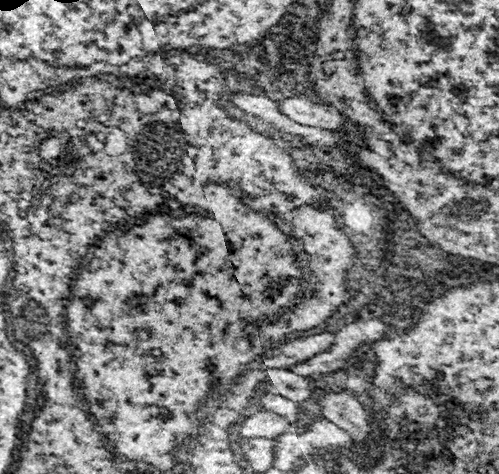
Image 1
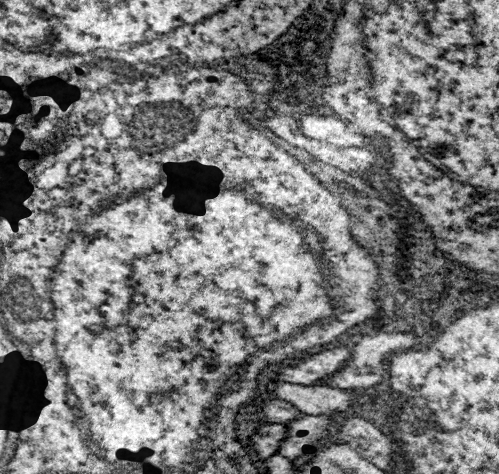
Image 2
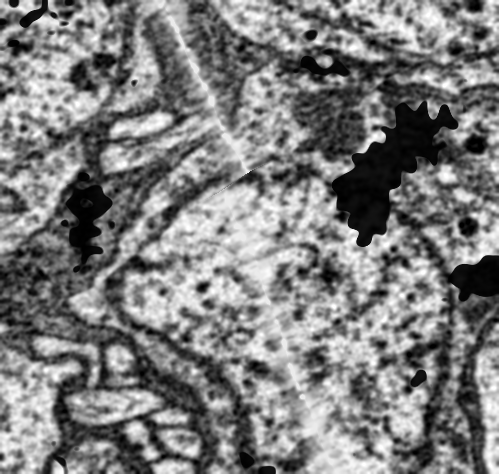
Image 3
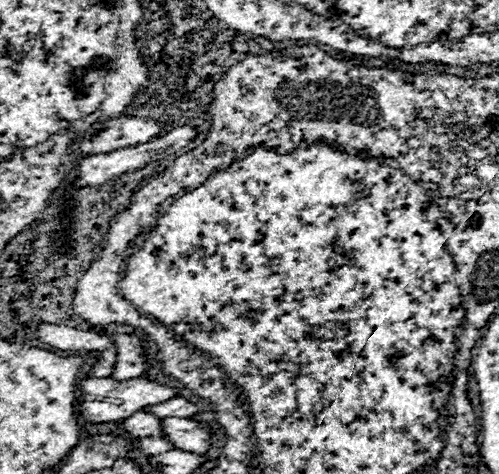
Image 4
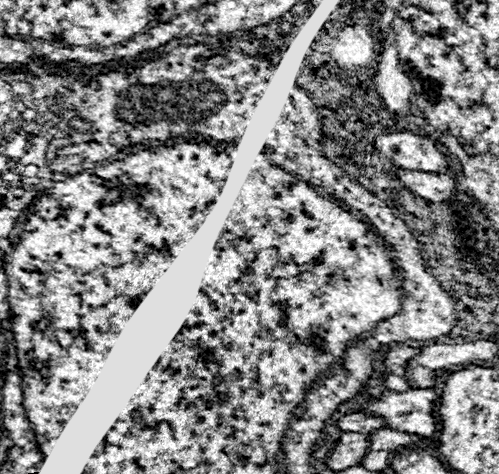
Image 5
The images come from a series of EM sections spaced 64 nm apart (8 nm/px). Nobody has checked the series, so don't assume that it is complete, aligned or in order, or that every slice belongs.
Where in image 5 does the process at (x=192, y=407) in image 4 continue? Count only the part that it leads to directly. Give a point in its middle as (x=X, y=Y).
(x=359, y=423)

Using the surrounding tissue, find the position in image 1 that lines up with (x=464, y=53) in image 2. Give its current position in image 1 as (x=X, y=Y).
(x=458, y=39)

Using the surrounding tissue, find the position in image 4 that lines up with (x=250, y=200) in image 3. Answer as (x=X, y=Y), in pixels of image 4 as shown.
(x=267, y=178)

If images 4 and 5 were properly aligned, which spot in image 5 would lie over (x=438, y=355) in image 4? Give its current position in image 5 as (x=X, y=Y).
(x=36, y=336)

